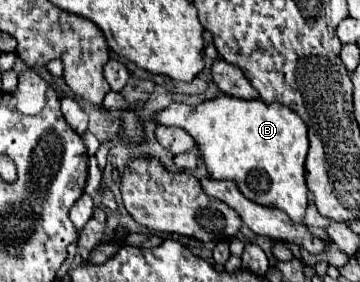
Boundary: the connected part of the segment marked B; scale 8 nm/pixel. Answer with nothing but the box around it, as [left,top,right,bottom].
[153,96,309,222]

